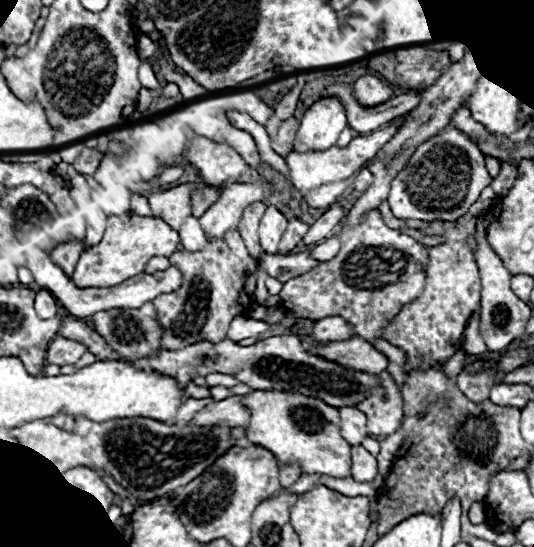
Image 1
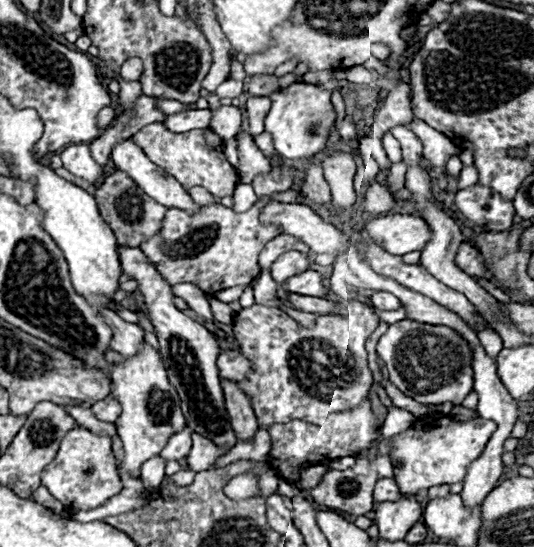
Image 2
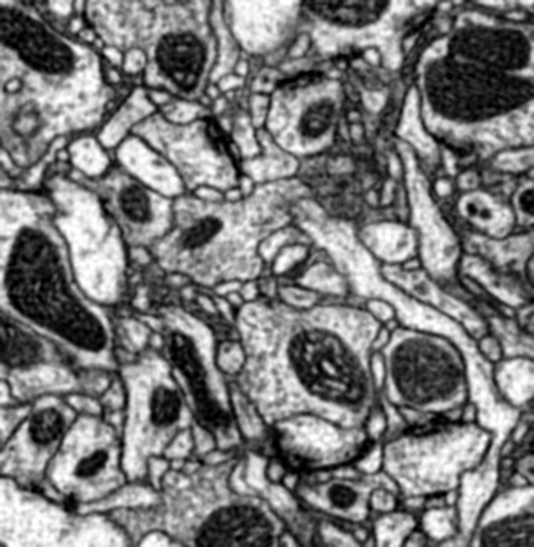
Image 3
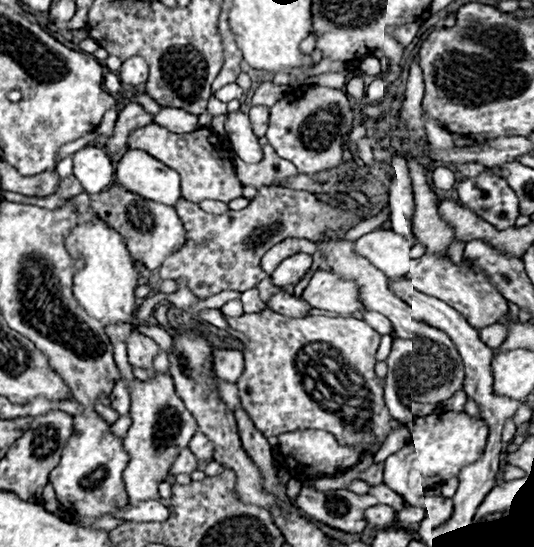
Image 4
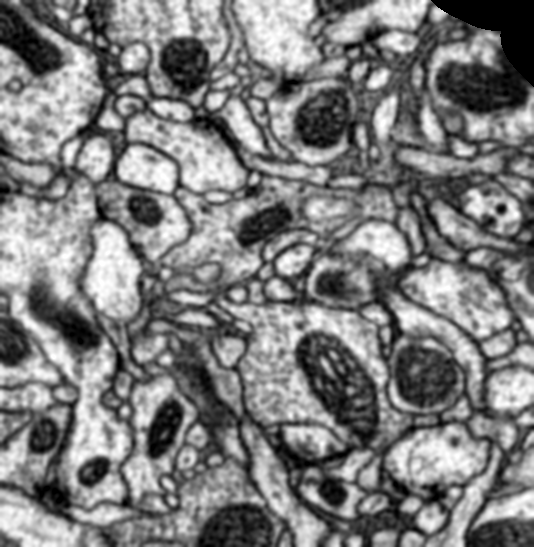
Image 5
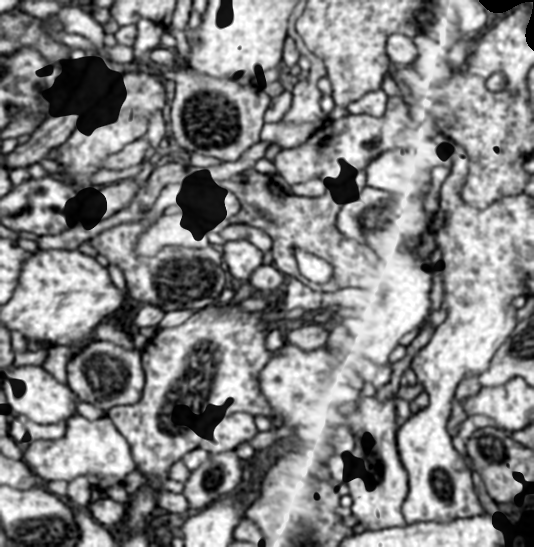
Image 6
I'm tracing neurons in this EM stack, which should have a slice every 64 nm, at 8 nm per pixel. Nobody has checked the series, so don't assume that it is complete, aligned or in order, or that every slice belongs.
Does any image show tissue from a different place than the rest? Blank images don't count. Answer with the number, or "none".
none

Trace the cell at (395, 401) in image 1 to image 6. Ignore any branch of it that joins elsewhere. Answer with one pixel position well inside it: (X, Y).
(344, 443)

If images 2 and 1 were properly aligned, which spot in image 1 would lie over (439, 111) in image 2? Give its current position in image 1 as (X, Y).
(230, 65)

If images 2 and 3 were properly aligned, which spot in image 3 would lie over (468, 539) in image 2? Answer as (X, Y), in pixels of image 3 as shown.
(466, 546)

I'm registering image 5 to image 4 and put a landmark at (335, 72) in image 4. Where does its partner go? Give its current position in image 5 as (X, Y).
(334, 62)

